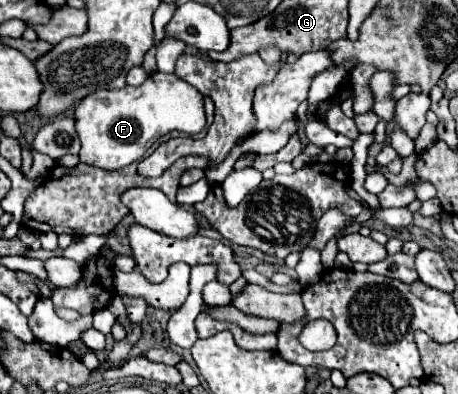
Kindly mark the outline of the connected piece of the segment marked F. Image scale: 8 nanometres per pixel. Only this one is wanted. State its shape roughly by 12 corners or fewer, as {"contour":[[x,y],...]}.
{"contour":[[174,73],[98,89],[74,109],[80,161],[114,171],[170,131],[204,97]]}

